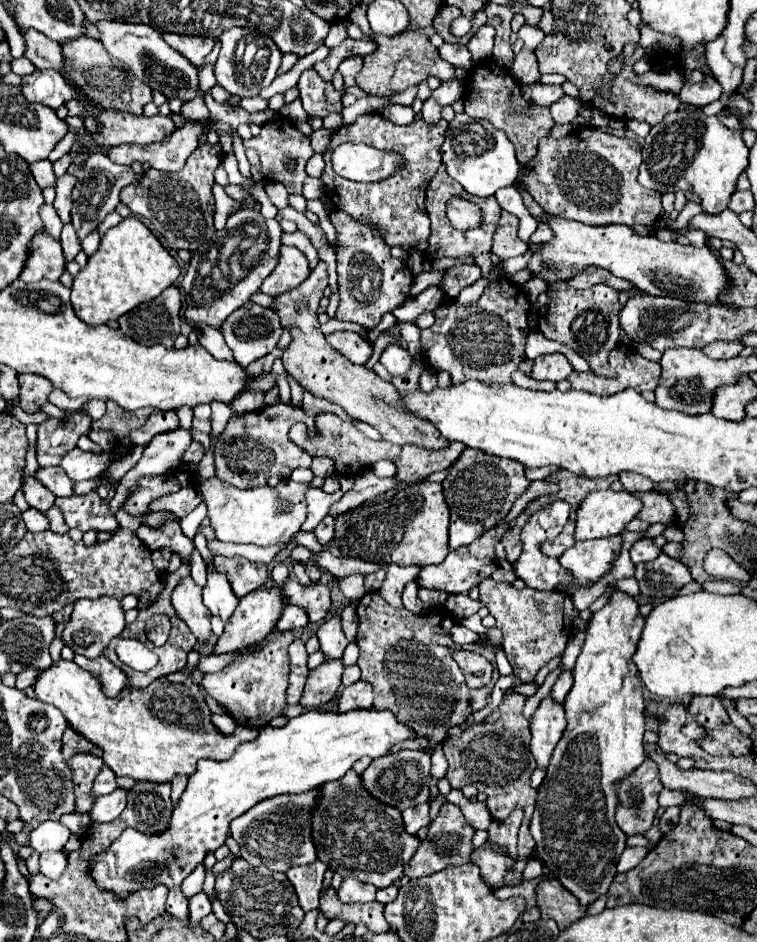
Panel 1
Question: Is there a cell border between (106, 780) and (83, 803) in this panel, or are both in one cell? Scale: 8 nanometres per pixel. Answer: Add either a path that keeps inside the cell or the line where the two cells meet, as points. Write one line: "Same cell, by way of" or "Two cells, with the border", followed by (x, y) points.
Two cells, with the border (95, 799), (91, 797), (91, 785), (94, 783), (95, 777), (98, 776), (100, 770), (102, 769), (102, 766), (105, 763)

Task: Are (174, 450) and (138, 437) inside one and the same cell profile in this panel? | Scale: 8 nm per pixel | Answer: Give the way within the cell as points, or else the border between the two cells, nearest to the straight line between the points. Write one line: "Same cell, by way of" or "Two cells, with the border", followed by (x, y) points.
Two cells, with the border (146, 445), (150, 443), (150, 440), (153, 439), (154, 436), (166, 432), (173, 432), (174, 430), (177, 430), (180, 427)

